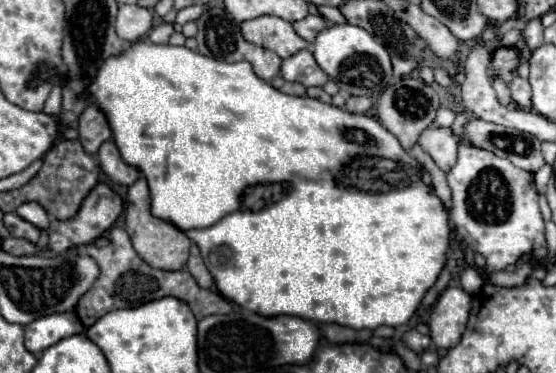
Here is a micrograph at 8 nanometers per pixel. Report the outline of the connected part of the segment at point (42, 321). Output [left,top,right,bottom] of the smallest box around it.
[25,314,85,354]

